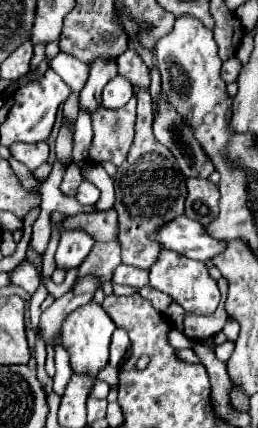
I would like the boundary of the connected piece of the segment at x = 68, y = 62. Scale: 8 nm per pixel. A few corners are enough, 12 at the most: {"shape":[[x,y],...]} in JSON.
{"shape":[[58,53],[50,67],[62,81],[80,93],[90,75],[90,65],[72,55]]}

